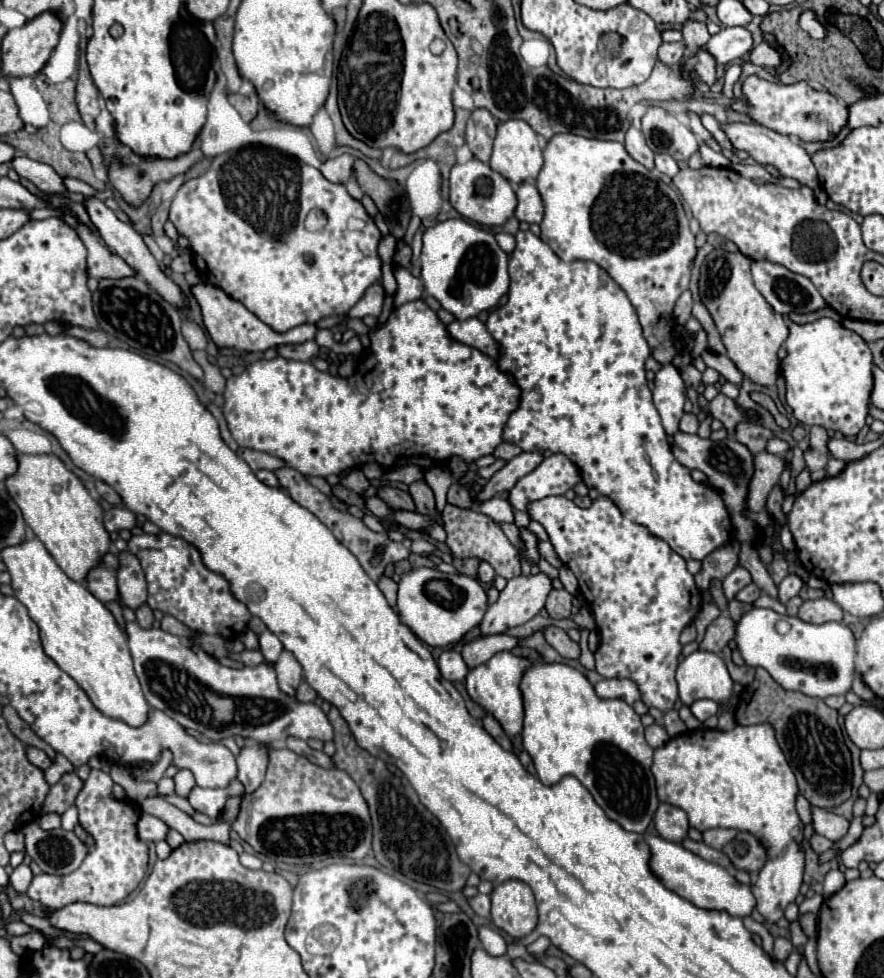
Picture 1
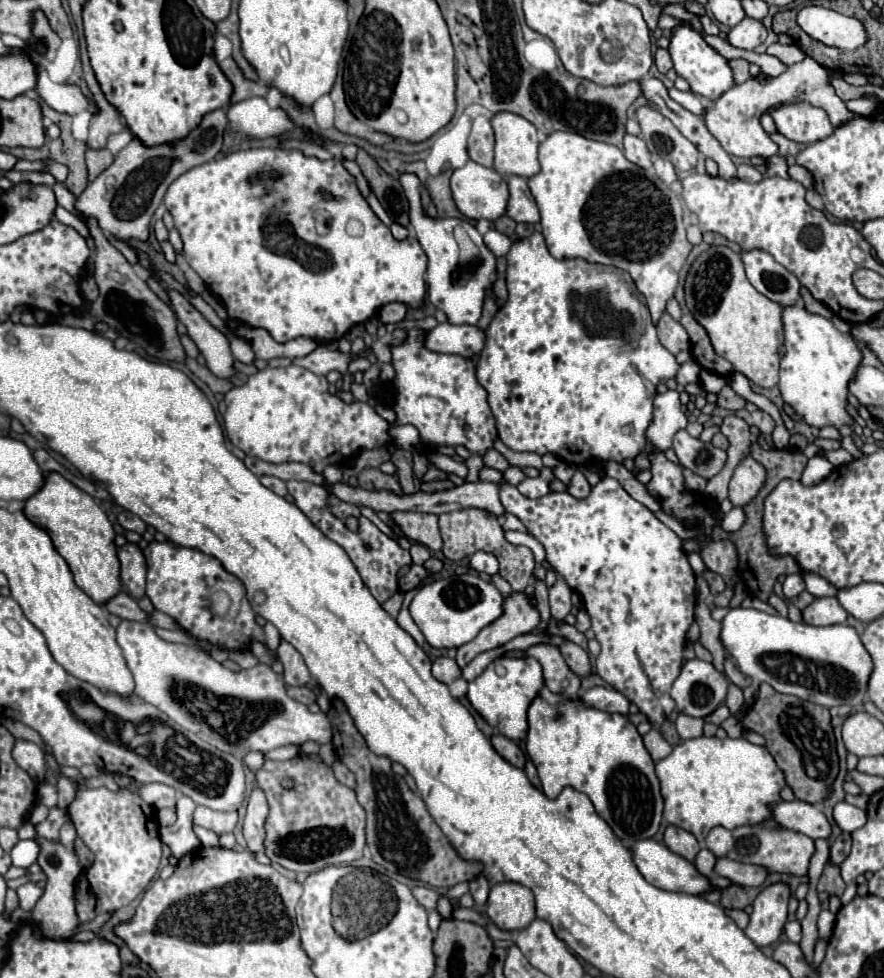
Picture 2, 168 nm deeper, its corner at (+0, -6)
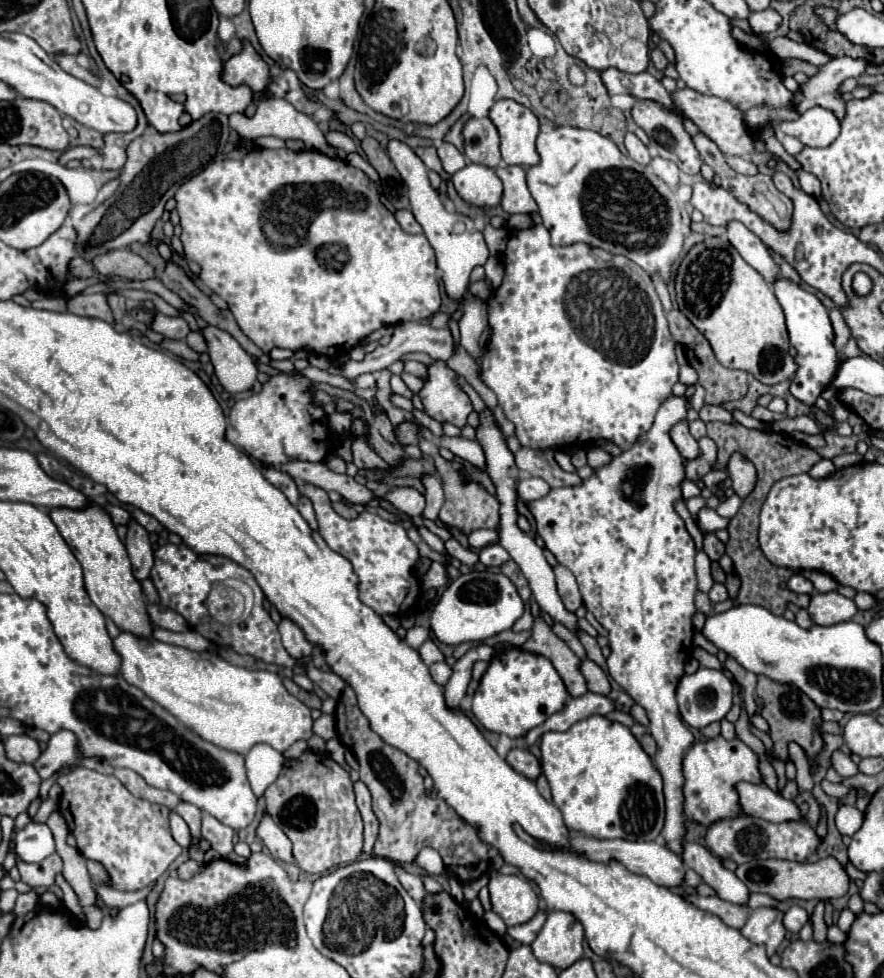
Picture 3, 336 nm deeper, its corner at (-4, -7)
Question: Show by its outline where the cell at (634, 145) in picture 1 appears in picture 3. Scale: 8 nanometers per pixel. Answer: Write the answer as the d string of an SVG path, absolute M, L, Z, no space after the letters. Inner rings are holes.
M633 132L625 134L625 148L629 152L629 158L633 158L635 162L639 162L639 164L649 164L651 162L647 146Z

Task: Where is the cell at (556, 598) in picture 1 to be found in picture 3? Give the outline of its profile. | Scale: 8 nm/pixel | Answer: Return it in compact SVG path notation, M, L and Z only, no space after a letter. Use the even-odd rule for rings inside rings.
M557 564L555 566L555 576L557 576L557 590L559 590L559 596L561 596L563 604L567 604L567 608L571 608L571 612L575 612L581 606L581 594L579 594L573 572L569 568Z

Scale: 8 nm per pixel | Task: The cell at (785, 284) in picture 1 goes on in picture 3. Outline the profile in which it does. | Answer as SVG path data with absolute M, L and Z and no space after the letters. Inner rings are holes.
M733 220L733 222L727 224L727 236L729 236L729 242L743 256L743 260L749 262L757 272L761 272L767 282L773 282L781 276L779 266L769 256L769 252L765 248L765 244L761 242L761 238L755 236L747 226Z

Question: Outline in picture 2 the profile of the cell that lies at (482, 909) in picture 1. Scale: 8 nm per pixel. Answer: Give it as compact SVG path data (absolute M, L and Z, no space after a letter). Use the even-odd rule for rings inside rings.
M415 887L415 889L413 889L413 895L415 895L415 899L417 899L425 909L429 909L429 911L437 907L437 901L439 901L439 897L441 897L439 891L429 889L429 887Z

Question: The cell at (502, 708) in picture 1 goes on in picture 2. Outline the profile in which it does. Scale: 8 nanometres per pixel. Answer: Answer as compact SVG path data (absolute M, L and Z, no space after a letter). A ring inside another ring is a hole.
M497 657L477 679L469 683L469 703L473 709L495 729L501 731L501 735L523 741L527 735L527 709L531 705L531 699L539 695L543 687L543 673L541 665L533 657L517 659L517 657Z

